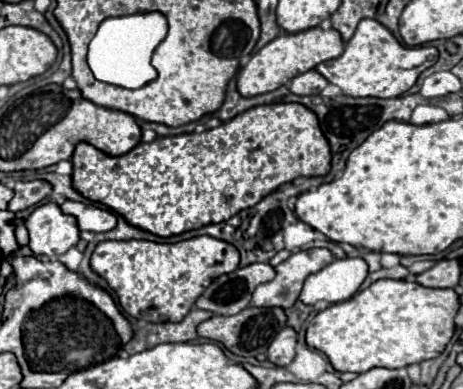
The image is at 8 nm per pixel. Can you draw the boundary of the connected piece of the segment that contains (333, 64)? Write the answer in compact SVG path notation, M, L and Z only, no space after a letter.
M362 19L354 37L348 41L344 53L338 59L320 63L316 71L324 75L330 83L338 85L348 97L400 97L406 93L422 71L432 67L438 59L436 47L404 47L396 41L396 37L378 21Z

